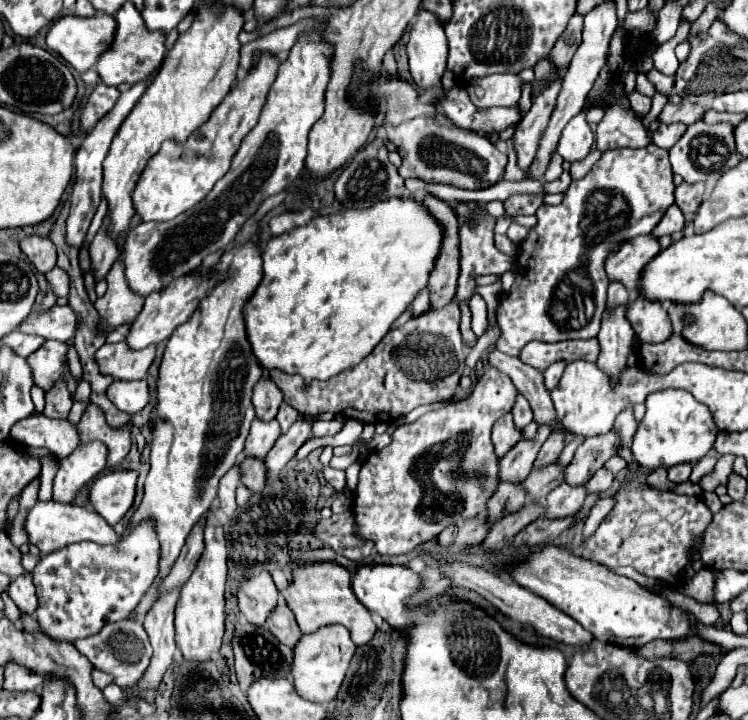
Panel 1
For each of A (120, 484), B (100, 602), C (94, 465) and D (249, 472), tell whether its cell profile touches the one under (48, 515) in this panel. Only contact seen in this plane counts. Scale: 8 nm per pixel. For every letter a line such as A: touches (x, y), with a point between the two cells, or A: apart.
A: touches (101, 515)
B: touches (82, 540)
C: touches (62, 503)
D: apart

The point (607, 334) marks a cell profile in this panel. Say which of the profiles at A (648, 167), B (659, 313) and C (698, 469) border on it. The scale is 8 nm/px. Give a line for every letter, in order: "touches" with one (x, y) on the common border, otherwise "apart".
A: touches (601, 323)
B: touches (628, 321)
C: apart

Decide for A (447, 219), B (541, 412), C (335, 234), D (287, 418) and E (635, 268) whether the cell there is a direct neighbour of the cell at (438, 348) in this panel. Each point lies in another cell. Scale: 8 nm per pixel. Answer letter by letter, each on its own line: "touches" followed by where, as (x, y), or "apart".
A: touches (441, 308)
B: apart
C: touches (353, 364)
D: touches (291, 405)
E: apart

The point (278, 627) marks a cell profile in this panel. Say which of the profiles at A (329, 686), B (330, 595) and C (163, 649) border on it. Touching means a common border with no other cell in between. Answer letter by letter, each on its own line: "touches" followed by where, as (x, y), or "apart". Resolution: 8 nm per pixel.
A: touches (296, 641)
B: touches (292, 612)
C: apart

